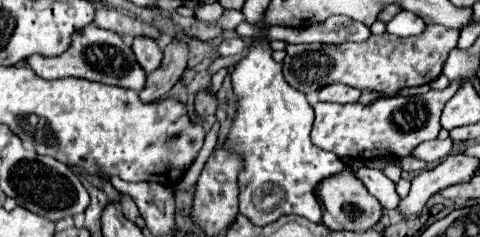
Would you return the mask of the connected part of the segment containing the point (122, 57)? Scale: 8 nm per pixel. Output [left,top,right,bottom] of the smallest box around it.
[25,24,145,92]

